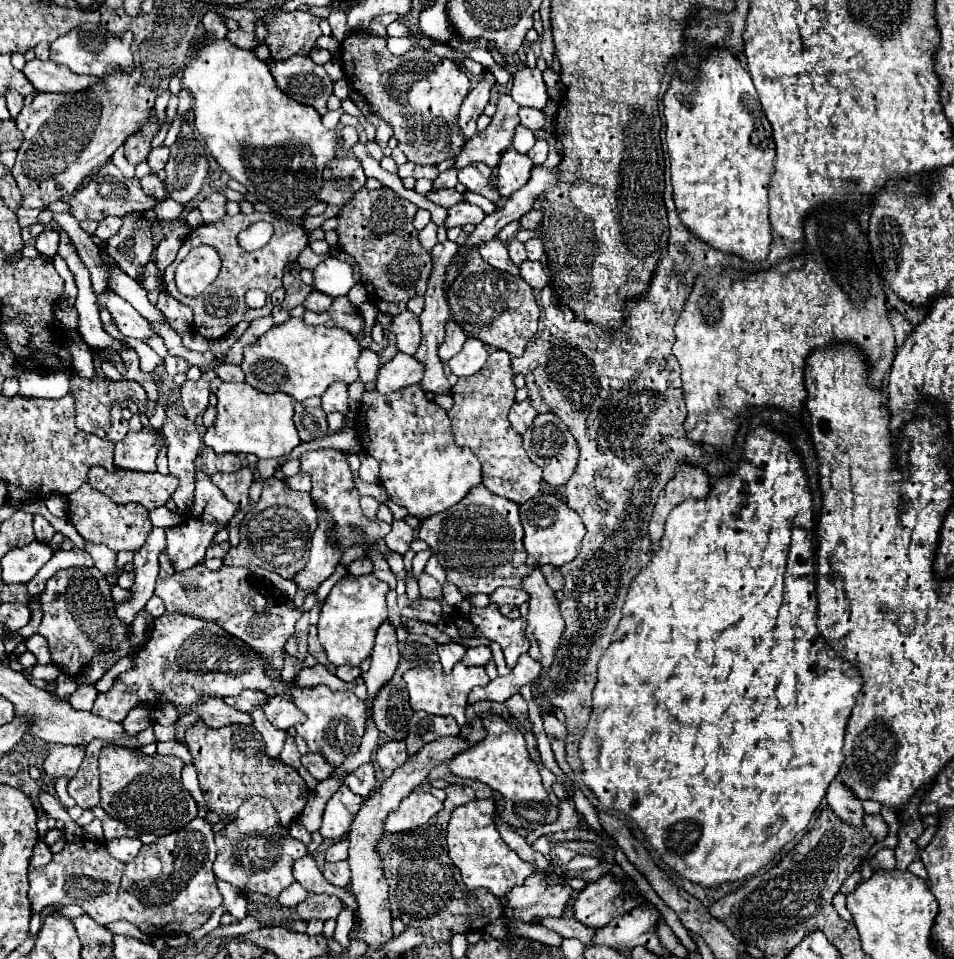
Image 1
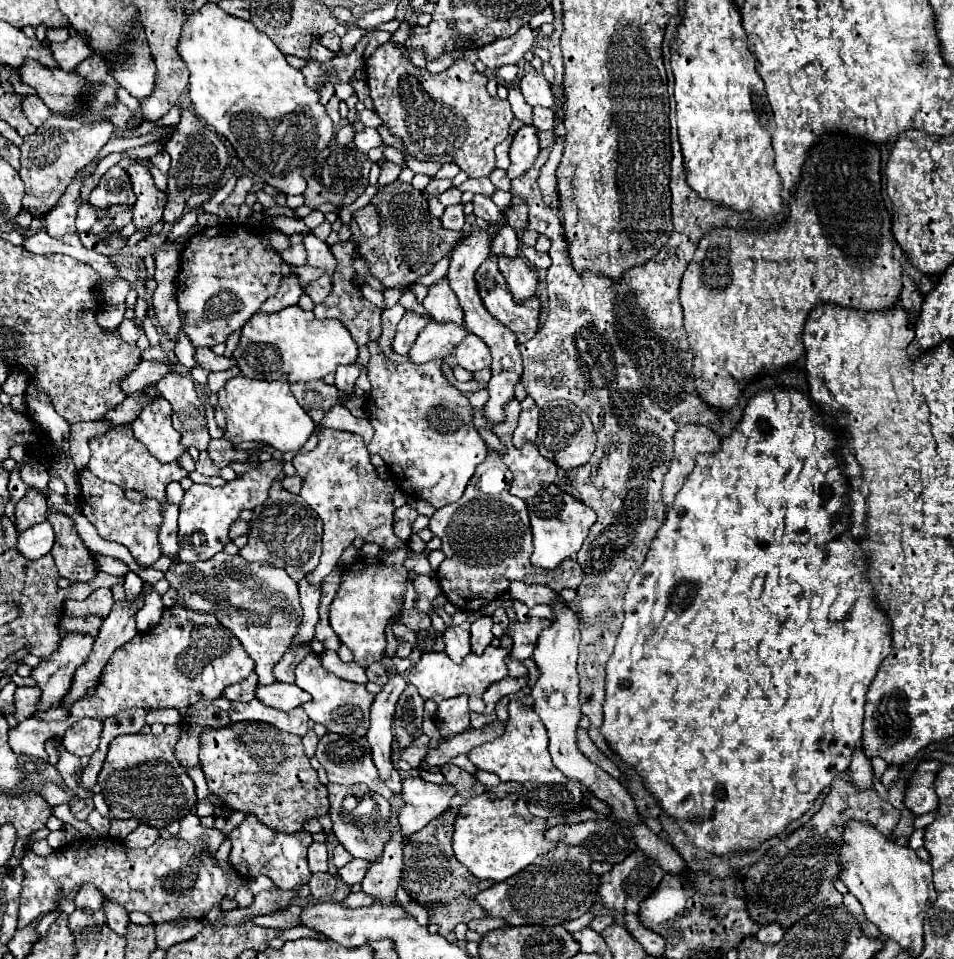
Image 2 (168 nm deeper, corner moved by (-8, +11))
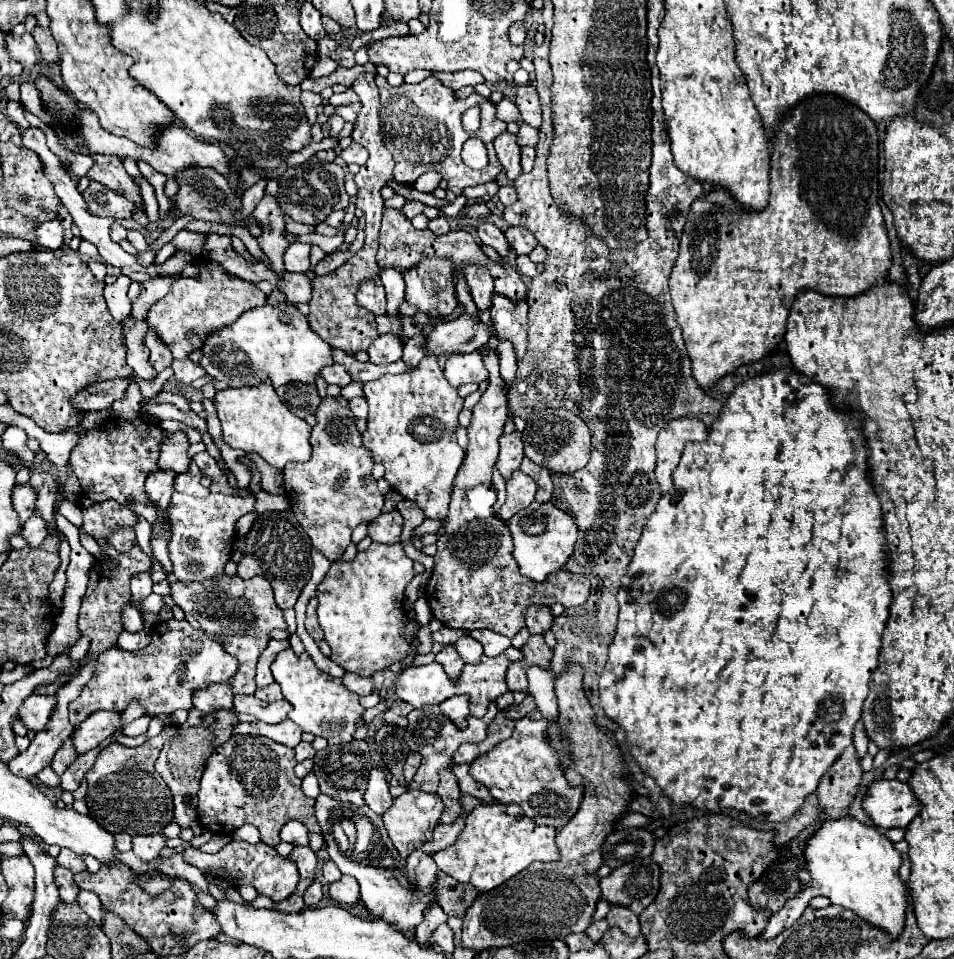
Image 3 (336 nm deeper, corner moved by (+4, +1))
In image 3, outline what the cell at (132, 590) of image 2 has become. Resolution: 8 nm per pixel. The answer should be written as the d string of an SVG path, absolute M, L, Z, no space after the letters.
M124 604L122 608L122 622L124 622L124 628L128 632L138 632L144 628L144 620L140 616L140 612L136 612L136 608L132 604Z

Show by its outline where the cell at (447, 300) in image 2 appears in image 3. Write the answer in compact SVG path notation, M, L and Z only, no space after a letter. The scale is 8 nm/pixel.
M424 258L420 266L404 274L406 302L424 312L434 310L438 316L450 316L458 306L452 270L452 262L444 262L444 258Z

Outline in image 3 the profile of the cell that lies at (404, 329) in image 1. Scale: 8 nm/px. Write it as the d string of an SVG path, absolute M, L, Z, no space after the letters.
M380 334L368 348L372 364L392 364L402 358L404 342L396 334Z

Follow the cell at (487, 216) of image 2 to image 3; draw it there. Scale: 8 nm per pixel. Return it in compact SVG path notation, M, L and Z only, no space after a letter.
M480 222L480 224L476 226L476 234L478 234L478 238L480 238L480 242L482 242L484 246L490 246L490 248L494 248L500 256L506 256L506 252L508 252L510 246L508 246L502 230L496 228L492 222Z

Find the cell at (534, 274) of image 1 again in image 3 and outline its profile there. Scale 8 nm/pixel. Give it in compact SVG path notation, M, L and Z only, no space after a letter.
M518 256L516 258L516 266L518 266L518 272L522 276L526 276L526 278L534 278L534 276L538 276L544 270L542 264L534 264L528 256Z

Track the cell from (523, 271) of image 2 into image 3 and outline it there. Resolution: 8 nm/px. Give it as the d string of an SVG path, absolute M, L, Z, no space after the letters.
M492 294L492 320L496 328L496 336L500 340L510 340L516 348L518 358L522 358L526 350L526 314L528 314L528 304L526 300L522 302L512 302L510 298L504 298L502 294Z

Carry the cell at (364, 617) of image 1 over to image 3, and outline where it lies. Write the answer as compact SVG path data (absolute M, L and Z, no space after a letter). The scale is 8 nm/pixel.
M372 544L366 552L358 552L352 562L338 560L332 564L316 592L318 622L332 648L332 662L346 672L372 676L374 672L406 658L408 642L400 638L406 624L402 604L404 588L412 578L412 560L404 554L400 544Z

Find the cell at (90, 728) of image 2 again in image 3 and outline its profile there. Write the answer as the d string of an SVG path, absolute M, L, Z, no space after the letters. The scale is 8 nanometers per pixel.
M104 710L90 714L78 728L72 732L72 744L78 756L96 748L104 738L112 734L112 730L120 726L120 714L108 714Z

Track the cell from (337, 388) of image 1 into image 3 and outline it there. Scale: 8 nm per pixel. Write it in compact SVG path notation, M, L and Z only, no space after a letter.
M332 364L332 366L326 366L320 376L328 382L328 384L336 384L336 386L348 386L350 384L350 376L346 372L346 368L342 364Z

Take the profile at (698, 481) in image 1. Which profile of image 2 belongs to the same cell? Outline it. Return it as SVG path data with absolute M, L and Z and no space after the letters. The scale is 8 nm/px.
M686 424L680 426L674 434L674 456L670 468L664 476L662 498L666 506L672 506L678 490L684 484L684 478L692 472L698 454L712 454L720 448L720 438L708 426Z

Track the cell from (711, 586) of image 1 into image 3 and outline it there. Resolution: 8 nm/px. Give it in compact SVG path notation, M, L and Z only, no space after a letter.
M772 370L768 374L756 376L746 380L742 386L738 386L728 402L724 404L724 410L720 412L720 418L712 424L710 434L706 438L706 442L698 442L698 444L686 444L680 464L672 474L674 480L674 488L664 494L656 506L656 512L652 514L652 520L646 522L644 532L640 542L636 544L634 550L634 558L628 566L628 572L622 578L622 586L618 590L618 604L620 604L620 614L618 614L618 626L616 626L616 634L614 640L608 648L608 662L606 668L600 676L600 706L604 708L604 714L616 722L620 728L624 728L626 732L626 748L630 752L630 756L636 760L636 764L640 766L644 776L654 778L654 782L658 784L658 788L662 790L662 796L666 796L672 804L678 806L694 806L694 808L702 808L702 810L724 810L724 808L734 808L738 812L744 812L746 816L754 818L760 824L774 824L774 822L786 822L788 818L792 818L798 808L802 806L804 798L808 794L812 794L820 782L820 778L830 770L830 766L840 758L840 754L852 744L852 730L856 726L856 722L860 720L860 712L862 712L862 702L868 696L868 682L872 672L878 666L878 654L880 654L880 640L882 640L882 632L886 628L886 620L888 620L888 608L890 608L890 600L892 600L892 592L888 586L888 580L884 576L884 534L882 534L882 512L880 512L880 500L874 494L870 482L868 482L868 470L866 470L866 448L864 448L864 434L860 430L860 418L858 416L850 416L850 414L840 414L840 410L832 410L832 406L828 406L828 390L824 390L824 386L812 382L810 378L804 378L802 374L796 374L794 370Z

